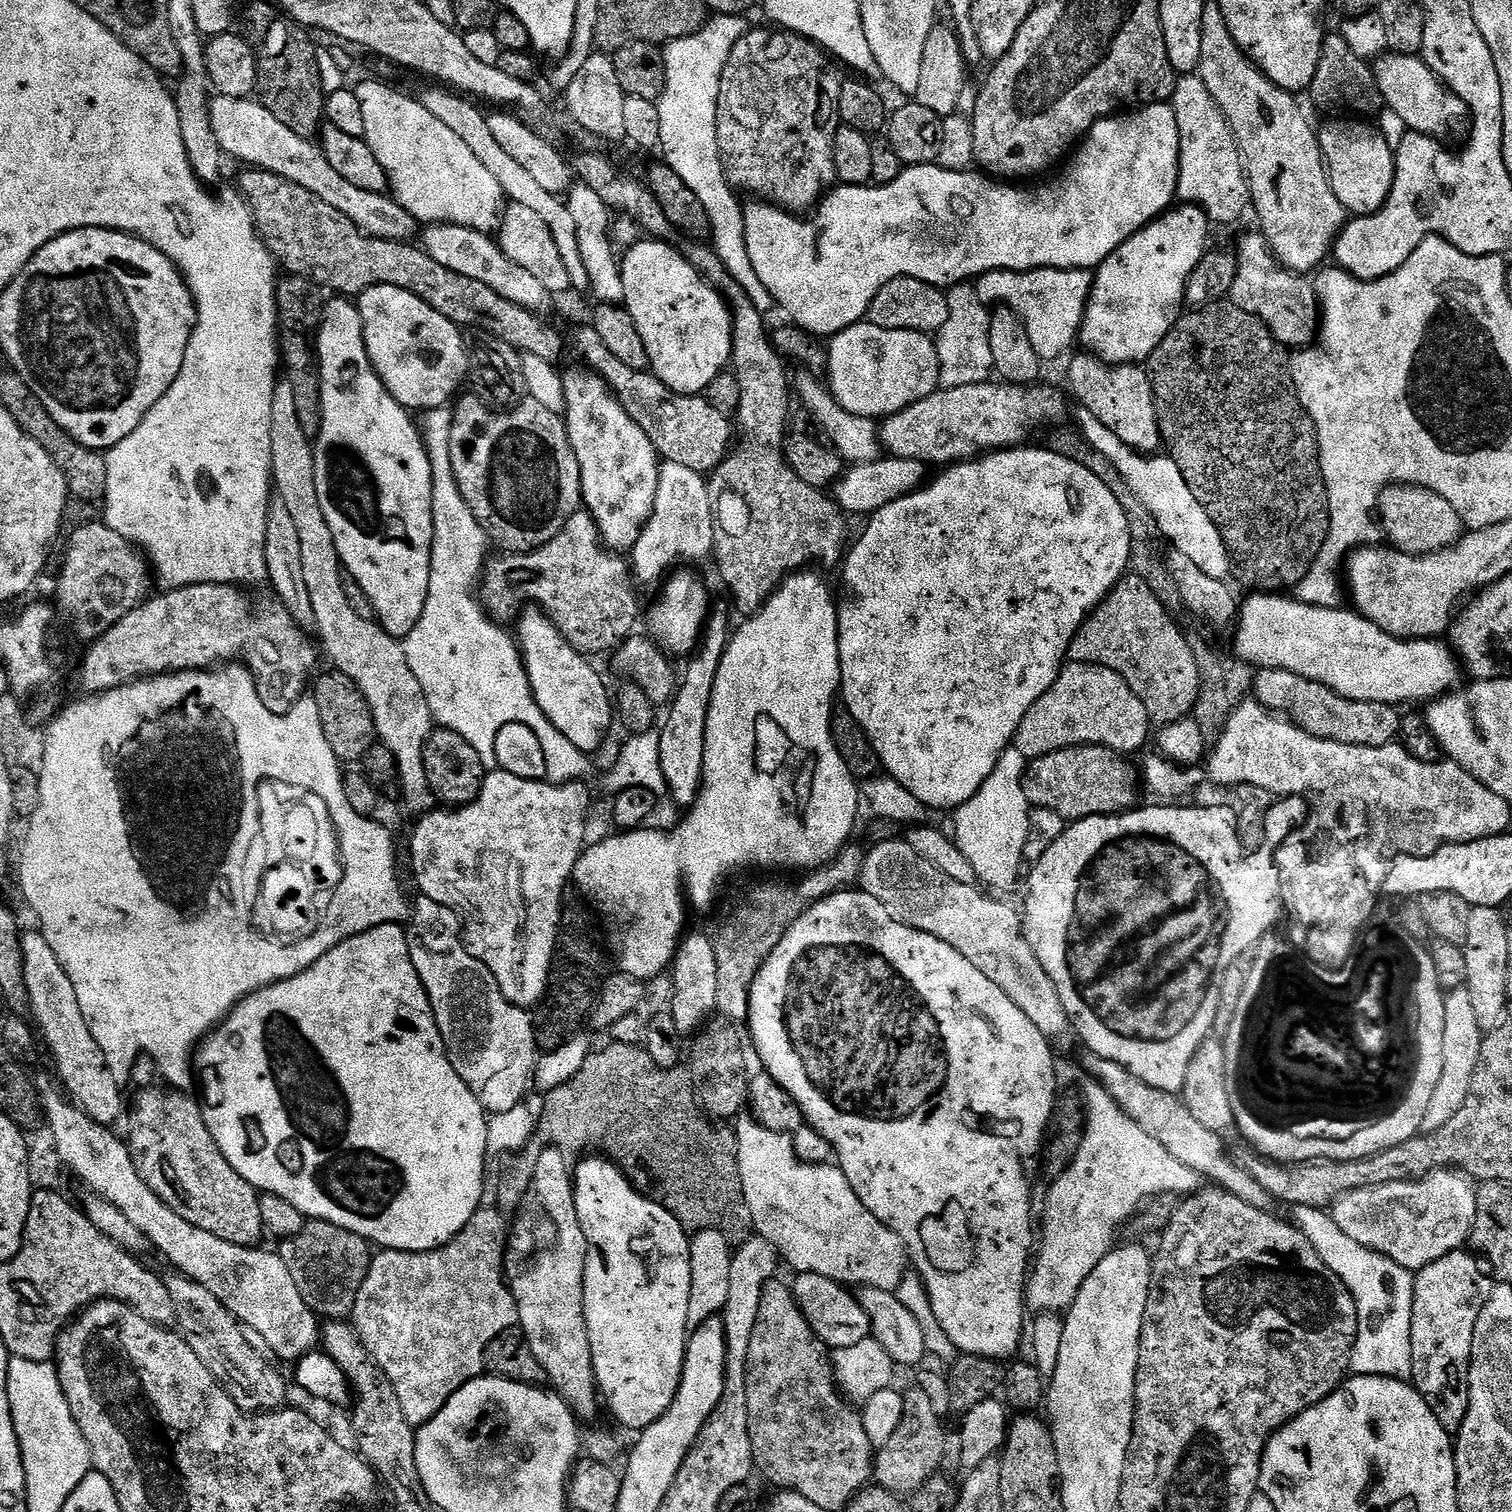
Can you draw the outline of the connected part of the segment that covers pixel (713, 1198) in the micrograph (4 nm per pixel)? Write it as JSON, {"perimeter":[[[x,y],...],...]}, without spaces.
{"perimeter":[[[615,1042],[609,1043],[609,1045],[609,1048],[604,1048],[601,1052],[599,1050],[589,1052],[582,1062],[582,1070],[578,1070],[578,1074],[574,1074],[574,1078],[570,1078],[570,1082],[558,1086],[543,1097],[544,1109],[538,1112],[535,1139],[541,1140],[541,1145],[559,1148],[565,1154],[573,1154],[572,1152],[584,1152],[580,1154],[600,1153],[610,1158],[613,1164],[624,1171],[629,1182],[646,1199],[658,1202],[658,1206],[670,1210],[670,1214],[674,1214],[674,1218],[678,1218],[678,1222],[682,1225],[684,1231],[689,1234],[717,1228],[719,1232],[728,1237],[733,1245],[739,1246],[751,1240],[754,1235],[752,1215],[750,1214],[750,1206],[746,1202],[746,1194],[742,1190],[742,1174],[738,1170],[738,1142],[736,1141],[735,1131],[731,1127],[721,1126],[709,1119],[704,1109],[700,1107],[696,1089],[687,1075],[679,1076],[681,1074],[679,1071],[658,1067],[650,1058],[647,1048],[643,1046],[626,1046]]]}

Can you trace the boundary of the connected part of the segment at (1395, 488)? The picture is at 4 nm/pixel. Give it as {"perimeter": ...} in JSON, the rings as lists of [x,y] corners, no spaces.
{"perimeter":[[[1395,484],[1385,488],[1380,493],[1378,524],[1386,537],[1387,543],[1395,551],[1405,552],[1411,556],[1429,556],[1432,552],[1440,552],[1444,548],[1449,548],[1460,539],[1465,531],[1464,523],[1460,521],[1458,510],[1454,510],[1454,506],[1450,506],[1450,502],[1446,502],[1446,498],[1442,498],[1425,488],[1414,488],[1409,484]]]}

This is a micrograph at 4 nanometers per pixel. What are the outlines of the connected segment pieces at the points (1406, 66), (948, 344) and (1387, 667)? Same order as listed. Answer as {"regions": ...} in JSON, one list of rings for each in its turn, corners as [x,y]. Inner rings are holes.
{"regions":[[[[1385,54],[1375,61],[1376,85],[1381,101],[1401,120],[1409,132],[1421,132],[1423,136],[1444,138],[1447,132],[1465,127],[1469,119],[1468,107],[1441,82],[1419,55],[1402,56]]],[[[971,283],[953,284],[947,289],[949,314],[940,332],[934,336],[938,352],[938,366],[941,367],[941,389],[958,386],[987,384],[994,372],[994,354],[990,354],[990,321],[992,312],[989,305],[978,298]]],[[[1252,594],[1238,608],[1235,655],[1257,669],[1277,668],[1310,678],[1322,686],[1345,696],[1348,700],[1378,702],[1379,704],[1416,704],[1419,700],[1431,702],[1449,695],[1462,677],[1462,664],[1447,643],[1439,639],[1400,640],[1390,636],[1355,610],[1313,608],[1284,594]]]]}

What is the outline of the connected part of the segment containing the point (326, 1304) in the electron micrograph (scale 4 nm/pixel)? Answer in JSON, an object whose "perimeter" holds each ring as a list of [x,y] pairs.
{"perimeter":[[[308,1220],[298,1235],[279,1241],[278,1251],[282,1262],[286,1262],[286,1270],[294,1277],[298,1294],[302,1294],[306,1306],[310,1306],[317,1317],[328,1320],[351,1317],[358,1290],[362,1290],[362,1282],[366,1282],[368,1267],[372,1264],[374,1252],[369,1241],[325,1220]]]}

